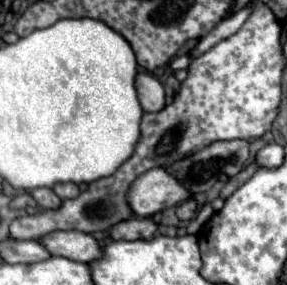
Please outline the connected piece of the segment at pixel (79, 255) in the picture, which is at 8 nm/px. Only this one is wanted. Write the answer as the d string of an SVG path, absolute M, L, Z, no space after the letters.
M51 231L37 239L51 255L61 255L73 261L91 263L101 257L101 245L81 231Z

